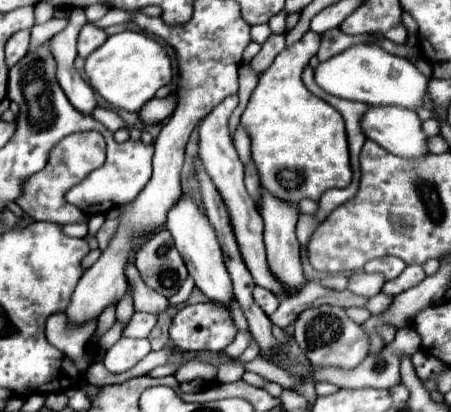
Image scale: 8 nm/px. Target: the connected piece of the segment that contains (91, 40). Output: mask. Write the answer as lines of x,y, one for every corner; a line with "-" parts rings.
87,23
79,33
79,45
77,45
79,57
85,59
91,51
95,51
99,45
103,45
105,39
107,39
107,33
101,27
95,27
95,25

